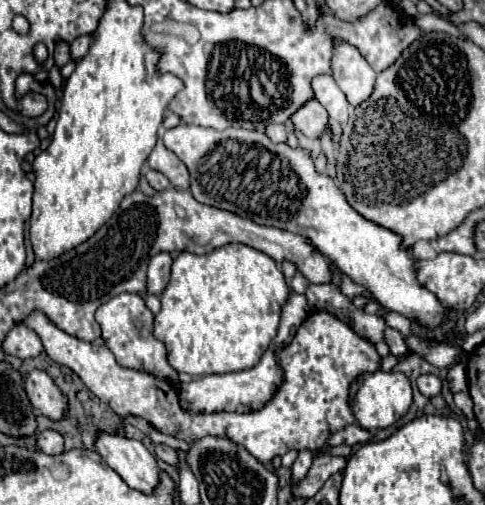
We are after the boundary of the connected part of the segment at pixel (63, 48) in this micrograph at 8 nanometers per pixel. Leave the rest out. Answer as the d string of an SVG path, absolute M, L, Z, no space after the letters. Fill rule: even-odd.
M59 41L59 43L57 43L57 47L55 47L55 65L63 67L69 59L71 59L69 43L67 43L67 41Z

